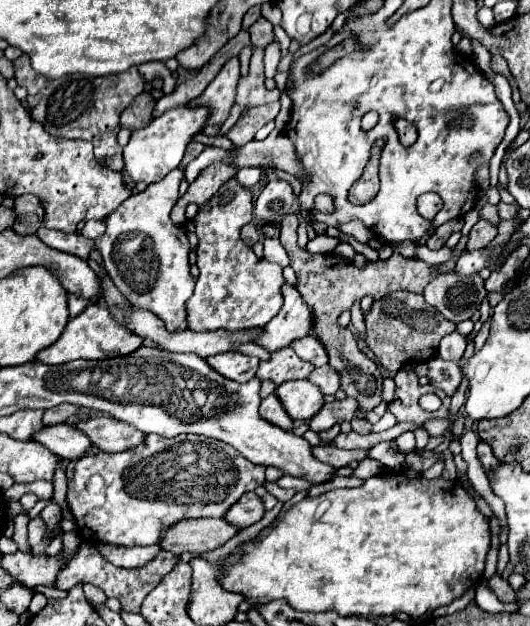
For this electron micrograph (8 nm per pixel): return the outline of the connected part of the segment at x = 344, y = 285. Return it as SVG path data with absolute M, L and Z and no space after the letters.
M288 215L282 219L280 227L280 243L290 255L290 267L296 273L296 289L300 291L304 303L312 309L312 335L324 345L328 353L328 365L340 373L340 389L348 397L356 397L360 403L360 413L366 413L374 409L382 397L382 371L380 367L360 351L352 331L348 327L338 325L338 317L344 309L350 309L352 303L364 295L372 295L374 301L382 299L384 295L398 291L398 289L408 289L412 293L422 293L424 287L436 277L436 273L447 272L454 269L460 256L460 251L465 249L468 237L462 236L454 249L454 257L440 265L440 267L430 267L420 259L404 259L398 253L392 253L390 259L386 261L368 261L364 267L356 267L352 261L336 255L336 253L316 253L310 255L306 249L298 247L298 219L296 215Z

